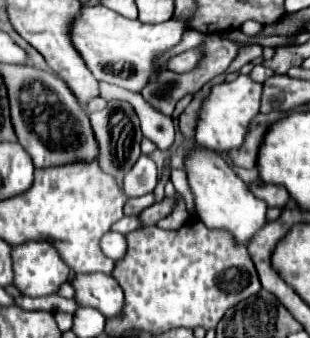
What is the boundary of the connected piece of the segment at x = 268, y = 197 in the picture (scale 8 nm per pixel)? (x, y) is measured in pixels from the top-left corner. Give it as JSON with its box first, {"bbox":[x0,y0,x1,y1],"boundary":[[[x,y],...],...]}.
{"bbox":[248,184,290,208],"boundary":[[[248,184],[250,190],[262,198],[270,208],[276,206],[276,208],[284,208],[284,204],[290,200],[290,194],[284,186],[276,186],[276,184],[266,184],[266,186],[252,186]]]}

